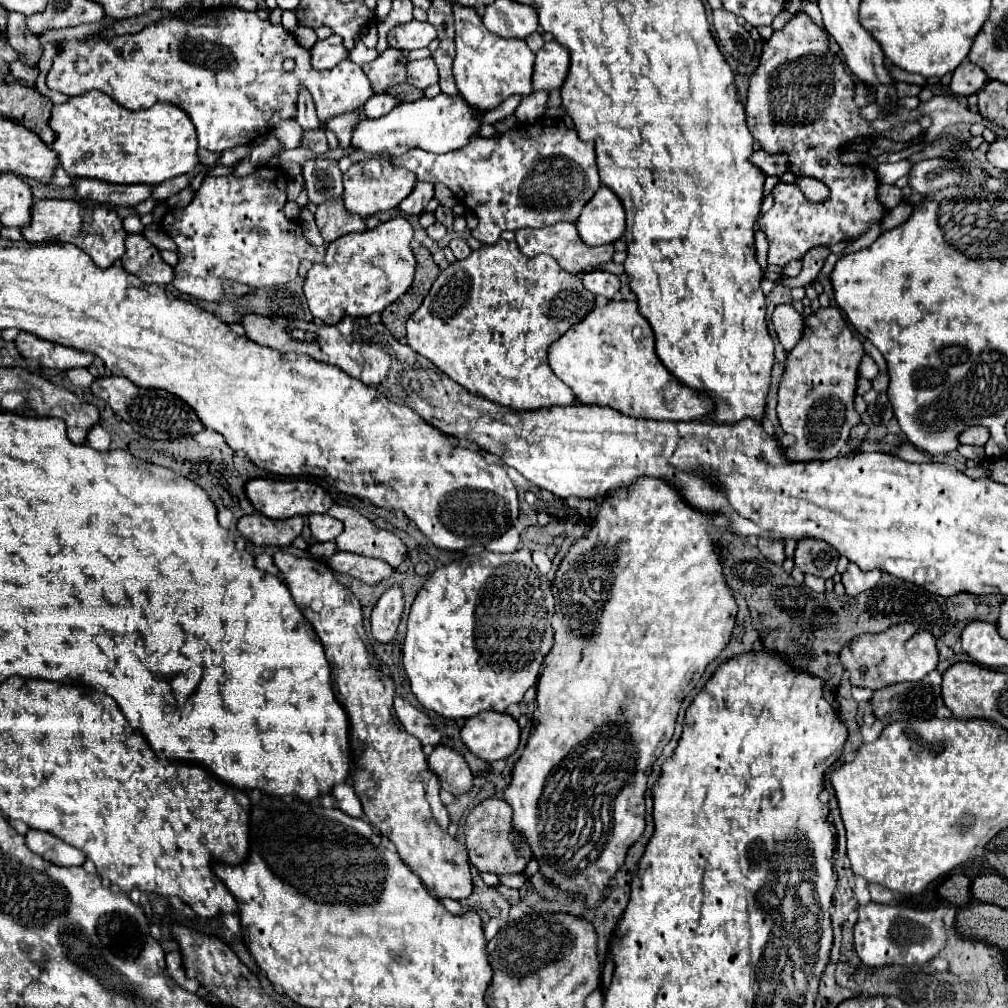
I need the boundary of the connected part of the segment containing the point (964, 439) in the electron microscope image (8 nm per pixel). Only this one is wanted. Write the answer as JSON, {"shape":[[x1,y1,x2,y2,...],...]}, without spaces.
{"shape":[[970,427,968,431,964,431,964,433,960,435,960,443,982,447,982,445,986,445,988,437,990,437,988,429,984,429,984,427]]}

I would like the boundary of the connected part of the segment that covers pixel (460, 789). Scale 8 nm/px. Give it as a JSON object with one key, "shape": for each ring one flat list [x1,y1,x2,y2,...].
{"shape":[[436,745,434,751,428,755,428,767,432,773,438,775,442,789,450,791,452,795,460,795,470,791,472,787,472,773,466,761,448,745]]}

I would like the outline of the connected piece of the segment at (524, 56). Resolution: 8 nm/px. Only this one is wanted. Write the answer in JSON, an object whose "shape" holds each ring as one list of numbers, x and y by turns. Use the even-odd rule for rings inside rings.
{"shape":[[452,5,456,19,456,59,454,59,454,79,464,101,478,111,492,111,510,95,530,95,532,89,532,71,534,71,534,53,526,45,526,41,508,41,502,37,492,37,488,29,484,29,482,19,474,9],[474,25,482,31,482,41,476,47,470,47,464,39,464,27]]}

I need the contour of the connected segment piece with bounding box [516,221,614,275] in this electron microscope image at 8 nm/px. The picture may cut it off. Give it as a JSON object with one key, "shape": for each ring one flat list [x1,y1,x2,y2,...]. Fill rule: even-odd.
{"shape":[[562,221,556,223,556,225,550,225,550,227,540,227,540,229,528,229,528,227,526,229,518,229,516,231,516,243,518,243,520,251,526,257,536,257,540,253,552,255,564,271,574,273,574,275,584,275,588,267,598,267,598,265,610,263,612,255,614,255,614,247,612,245,590,247,590,245,586,245,580,239,574,223,562,223]]}

